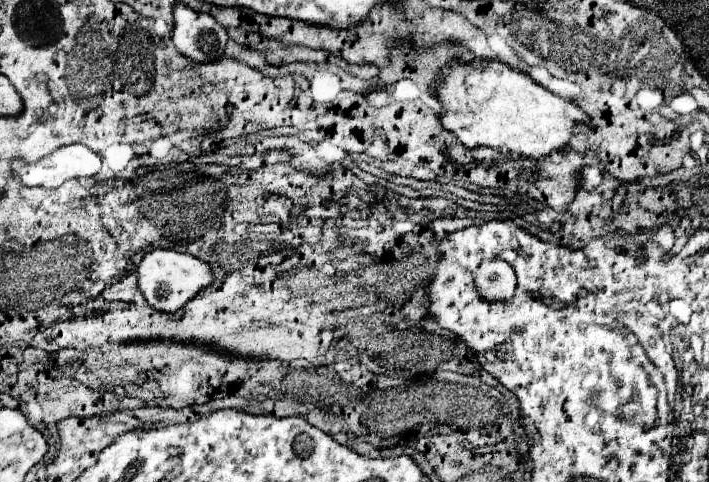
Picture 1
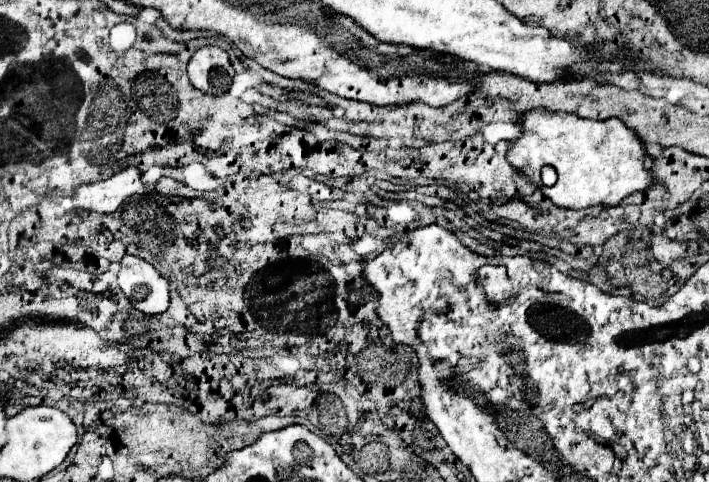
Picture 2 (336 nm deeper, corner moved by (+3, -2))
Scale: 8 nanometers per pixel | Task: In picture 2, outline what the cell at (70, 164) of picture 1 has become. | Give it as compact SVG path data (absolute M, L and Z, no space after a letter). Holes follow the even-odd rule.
M126 168L104 182L82 184L74 190L74 204L76 208L90 212L112 214L126 198L134 194L146 194L146 186L140 176L142 172L138 168Z

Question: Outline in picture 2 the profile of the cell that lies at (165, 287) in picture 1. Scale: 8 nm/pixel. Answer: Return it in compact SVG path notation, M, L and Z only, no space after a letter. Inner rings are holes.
M128 254L122 258L118 284L130 304L148 316L162 314L170 306L168 280L138 256Z

